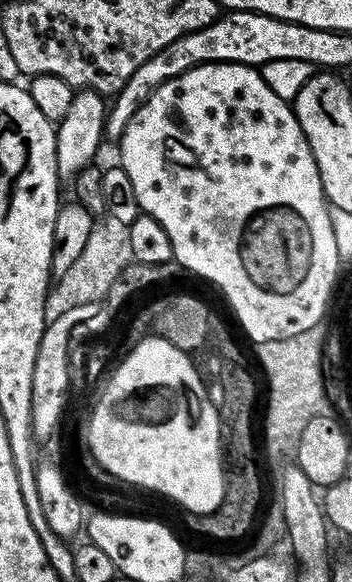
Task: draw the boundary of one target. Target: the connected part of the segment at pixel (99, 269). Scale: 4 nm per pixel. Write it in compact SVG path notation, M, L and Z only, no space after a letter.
M111 218L94 225L81 256L70 266L66 274L56 279L50 289L44 302L45 324L55 322L60 315L67 314L68 310L73 310L76 306L102 301L111 284L116 282L118 274L134 261L133 256L129 225Z

